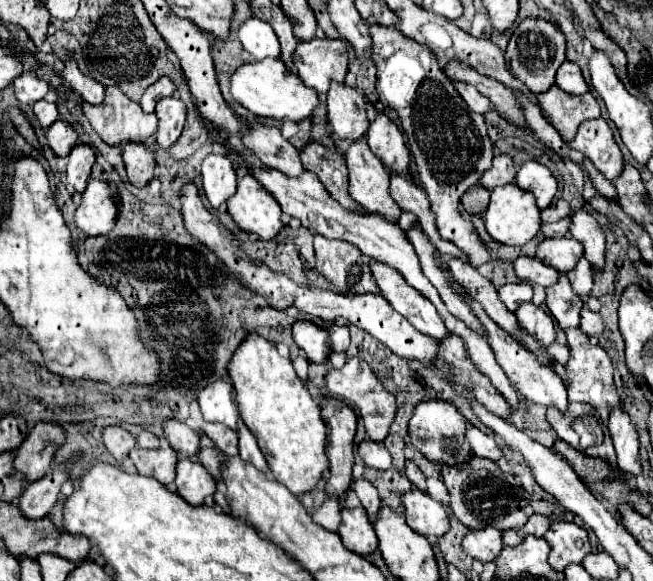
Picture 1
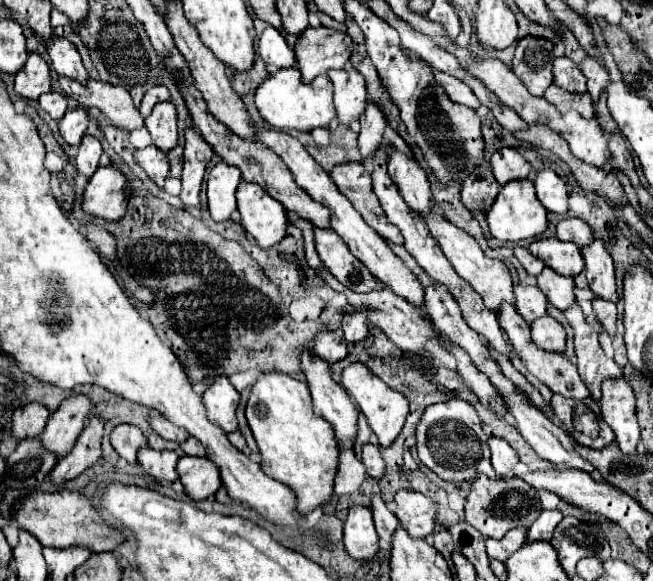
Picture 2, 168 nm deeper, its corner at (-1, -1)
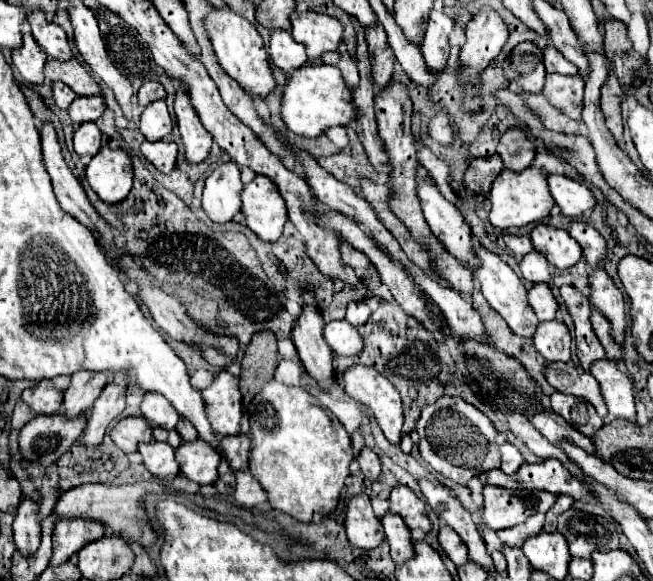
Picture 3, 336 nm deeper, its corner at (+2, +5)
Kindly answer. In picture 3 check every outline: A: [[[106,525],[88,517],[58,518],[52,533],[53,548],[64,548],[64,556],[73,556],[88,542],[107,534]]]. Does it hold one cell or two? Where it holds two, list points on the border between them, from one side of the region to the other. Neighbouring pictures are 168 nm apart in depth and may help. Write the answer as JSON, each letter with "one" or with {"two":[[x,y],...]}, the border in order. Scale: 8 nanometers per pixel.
{"A":"one"}

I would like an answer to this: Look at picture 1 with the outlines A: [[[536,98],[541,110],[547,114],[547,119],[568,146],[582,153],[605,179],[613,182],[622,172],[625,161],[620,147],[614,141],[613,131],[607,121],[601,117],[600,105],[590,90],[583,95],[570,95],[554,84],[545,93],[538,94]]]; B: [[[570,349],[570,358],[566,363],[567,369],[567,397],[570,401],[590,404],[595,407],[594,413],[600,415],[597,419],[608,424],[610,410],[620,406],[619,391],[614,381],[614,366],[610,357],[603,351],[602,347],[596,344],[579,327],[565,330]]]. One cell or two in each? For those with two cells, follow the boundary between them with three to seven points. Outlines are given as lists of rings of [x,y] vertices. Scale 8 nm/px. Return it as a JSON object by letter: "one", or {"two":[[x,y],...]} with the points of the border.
{"A":{"two":[[600,117],[586,119],[576,129],[573,137],[566,141]]},"B":"one"}

